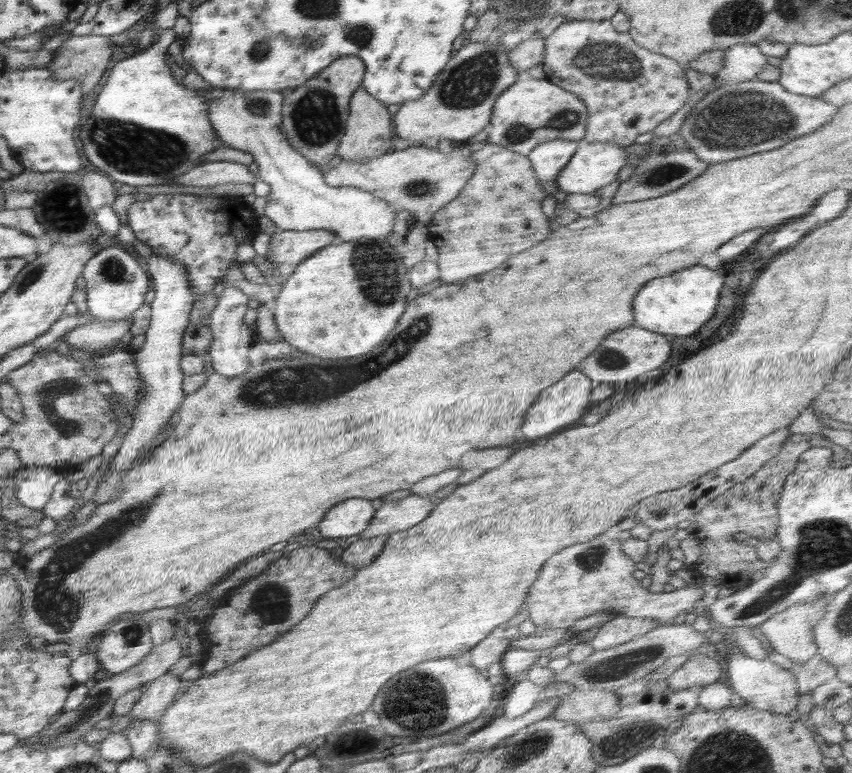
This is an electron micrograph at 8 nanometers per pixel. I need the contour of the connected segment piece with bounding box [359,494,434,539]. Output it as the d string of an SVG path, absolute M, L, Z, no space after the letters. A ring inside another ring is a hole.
M411 494L397 501L377 503L376 514L372 516L366 530L360 532L360 539L369 539L403 531L428 518L434 504L430 496Z

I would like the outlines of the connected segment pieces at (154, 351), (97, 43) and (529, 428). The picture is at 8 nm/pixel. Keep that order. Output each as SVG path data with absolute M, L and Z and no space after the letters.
M151 253L148 260L148 273L151 274L152 289L155 297L150 305L151 322L148 330L144 332L145 344L136 353L136 365L140 372L140 381L144 385L144 392L140 398L140 404L136 406L140 414L134 414L132 427L120 439L120 448L111 460L108 470L102 476L102 480L97 486L94 499L98 505L116 499L120 495L120 477L128 473L128 468L134 467L138 462L142 462L150 452L150 448L155 446L163 438L166 426L172 424L178 416L178 408L182 404L185 395L183 391L183 380L186 374L180 369L180 360L183 354L183 334L190 323L190 312L192 304L195 302L194 293L190 289L190 279L186 265L174 261L174 259L164 258L162 255Z
M71 36L56 51L46 66L56 80L81 80L81 90L90 93L104 76L114 46L107 36Z
M574 370L568 372L560 382L556 382L554 386L546 388L536 404L526 412L526 420L520 428L520 434L526 438L540 438L540 436L552 436L552 434L560 433L562 430L574 426L582 415L586 414L586 408L589 408L591 403L590 391L594 382L588 378L582 371Z

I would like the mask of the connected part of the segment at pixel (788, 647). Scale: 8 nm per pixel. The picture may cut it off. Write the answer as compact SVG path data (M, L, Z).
M820 597L820 600L816 598L816 602L806 604L796 602L794 606L772 616L758 628L776 651L790 658L792 662L802 664L817 654L812 630L825 614L828 602L826 597Z

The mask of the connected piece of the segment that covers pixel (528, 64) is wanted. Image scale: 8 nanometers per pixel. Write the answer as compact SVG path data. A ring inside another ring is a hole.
M534 31L509 52L509 64L523 74L530 68L540 66L544 58L544 40L540 31Z

